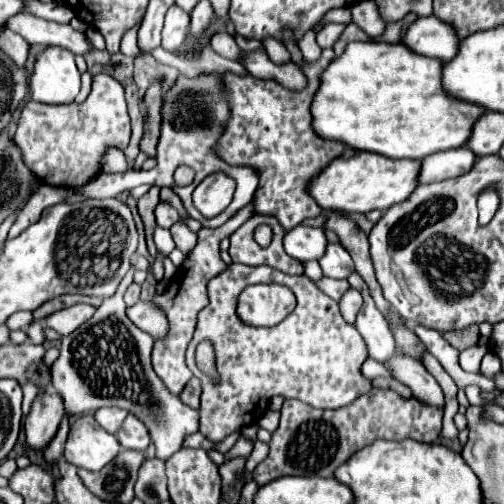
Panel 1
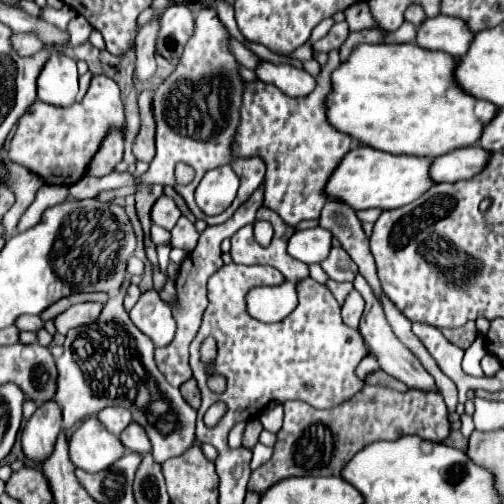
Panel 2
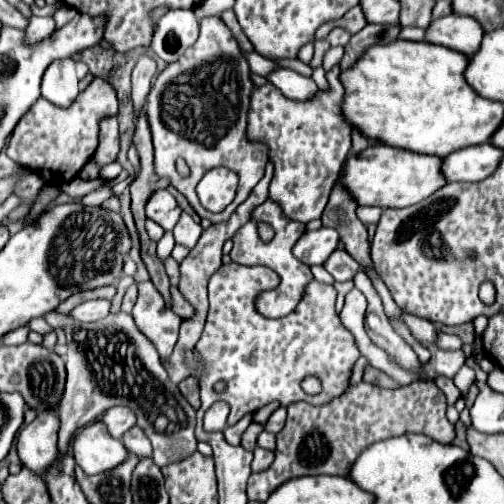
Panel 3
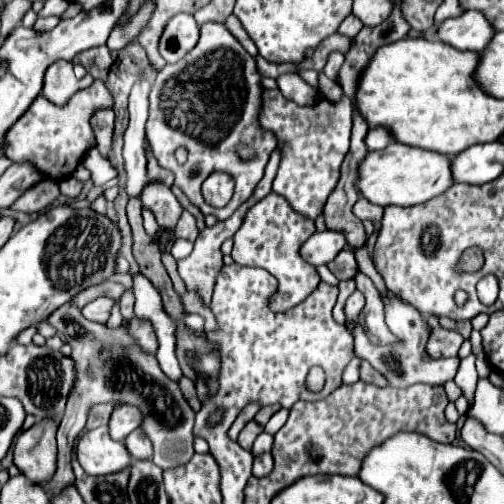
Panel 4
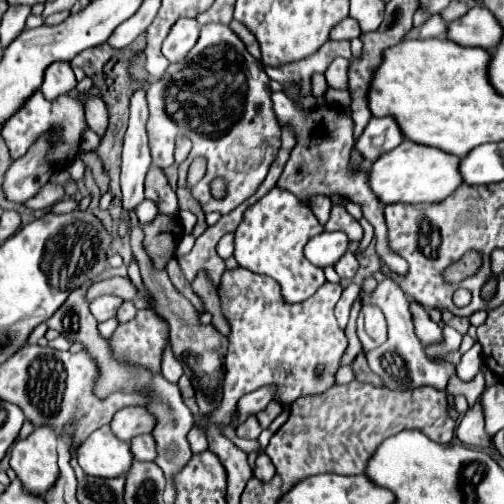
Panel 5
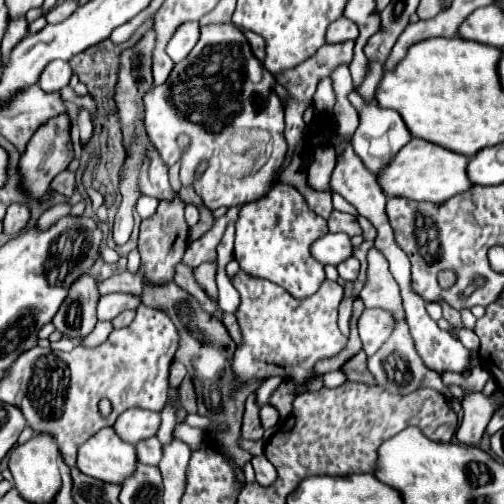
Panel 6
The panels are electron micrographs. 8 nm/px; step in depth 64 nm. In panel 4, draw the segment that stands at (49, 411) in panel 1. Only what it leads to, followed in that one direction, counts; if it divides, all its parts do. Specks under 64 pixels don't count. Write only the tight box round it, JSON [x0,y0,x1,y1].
[14,420,56,484]

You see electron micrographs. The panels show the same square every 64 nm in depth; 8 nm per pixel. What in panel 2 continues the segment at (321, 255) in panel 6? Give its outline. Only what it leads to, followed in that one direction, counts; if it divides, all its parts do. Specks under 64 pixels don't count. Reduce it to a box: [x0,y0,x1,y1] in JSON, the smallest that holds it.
[288,228,332,264]

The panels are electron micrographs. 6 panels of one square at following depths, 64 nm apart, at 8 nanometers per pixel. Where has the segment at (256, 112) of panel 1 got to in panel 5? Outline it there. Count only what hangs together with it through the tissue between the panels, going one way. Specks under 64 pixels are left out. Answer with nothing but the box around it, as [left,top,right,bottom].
[272,92,408,274]

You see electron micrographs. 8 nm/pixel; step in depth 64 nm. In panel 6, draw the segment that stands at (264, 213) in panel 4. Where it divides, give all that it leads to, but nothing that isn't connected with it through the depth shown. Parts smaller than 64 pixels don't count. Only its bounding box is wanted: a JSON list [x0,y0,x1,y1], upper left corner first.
[234,182,326,300]

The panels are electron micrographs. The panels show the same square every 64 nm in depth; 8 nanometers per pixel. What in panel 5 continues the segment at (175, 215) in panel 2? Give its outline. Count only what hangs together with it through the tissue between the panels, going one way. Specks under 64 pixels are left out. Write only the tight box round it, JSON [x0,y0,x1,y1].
[144,166,180,218]

